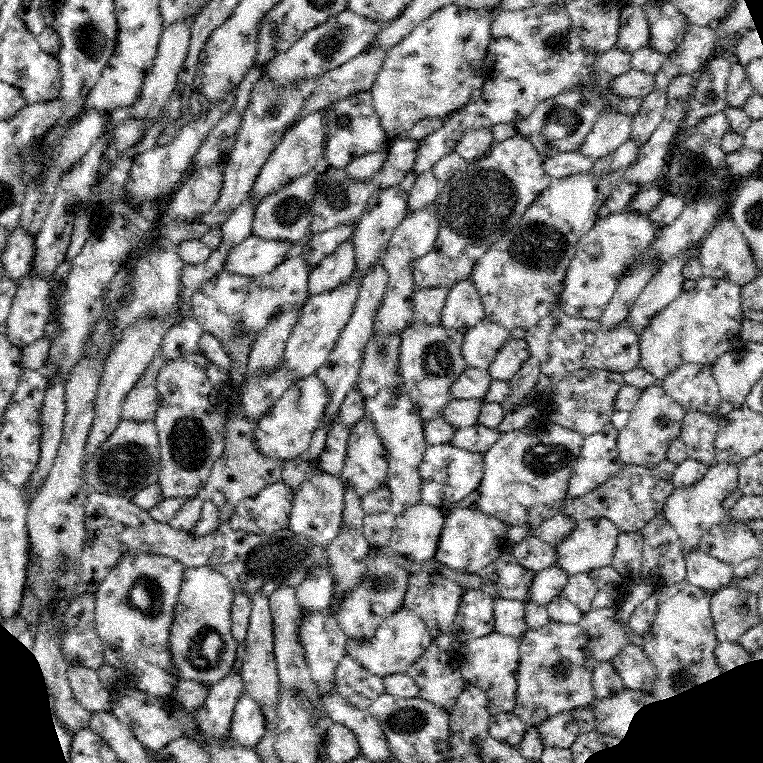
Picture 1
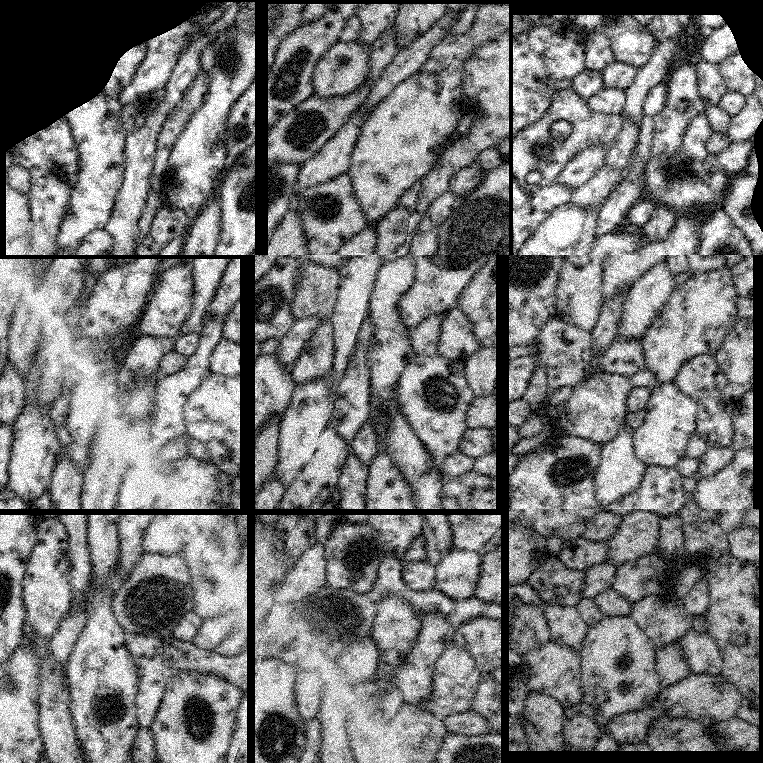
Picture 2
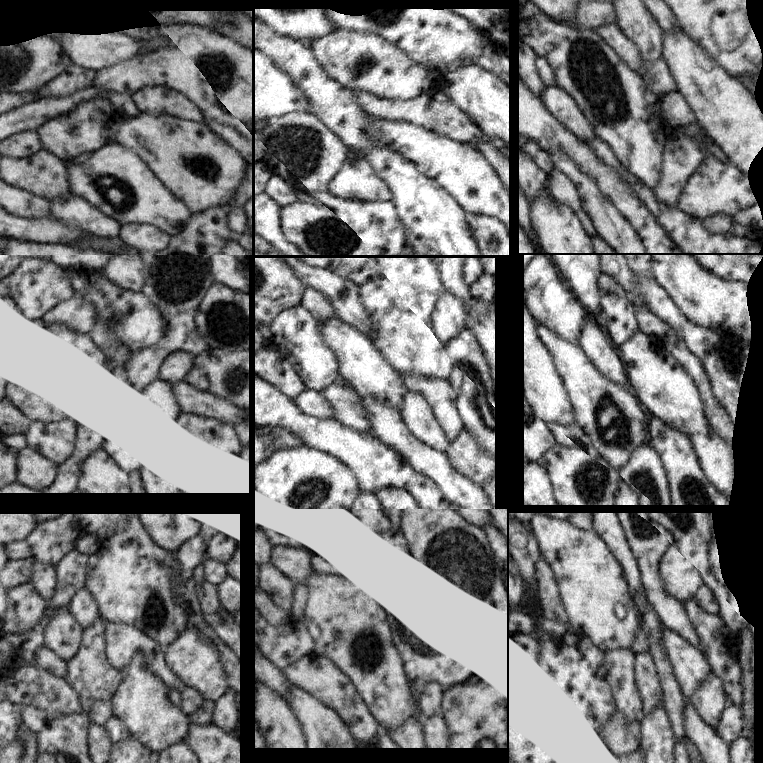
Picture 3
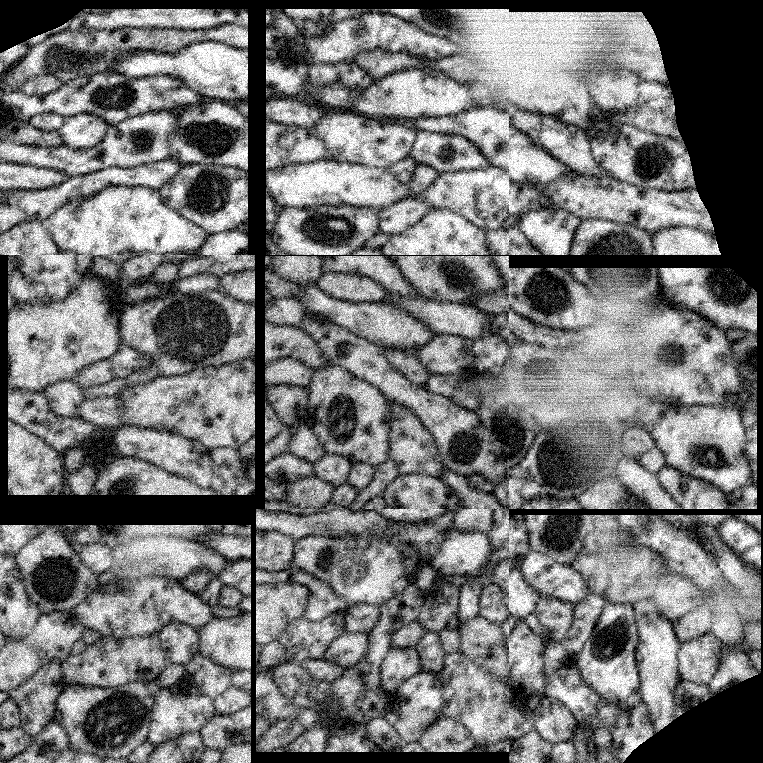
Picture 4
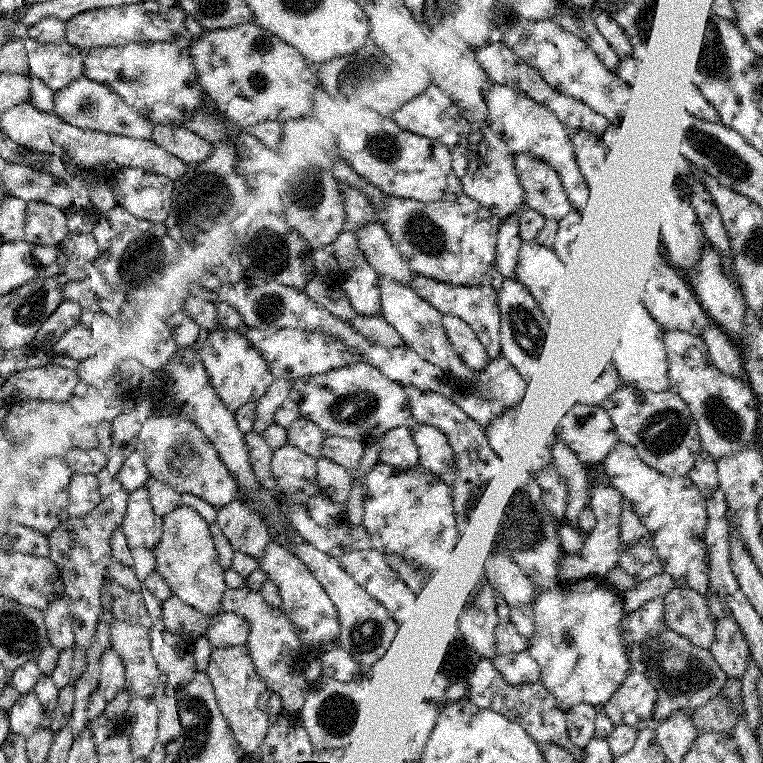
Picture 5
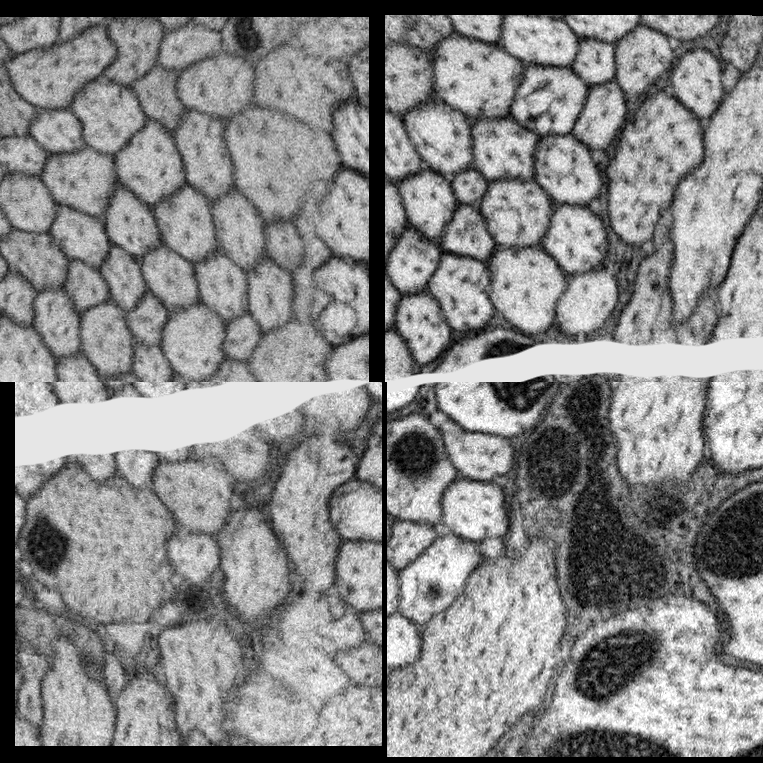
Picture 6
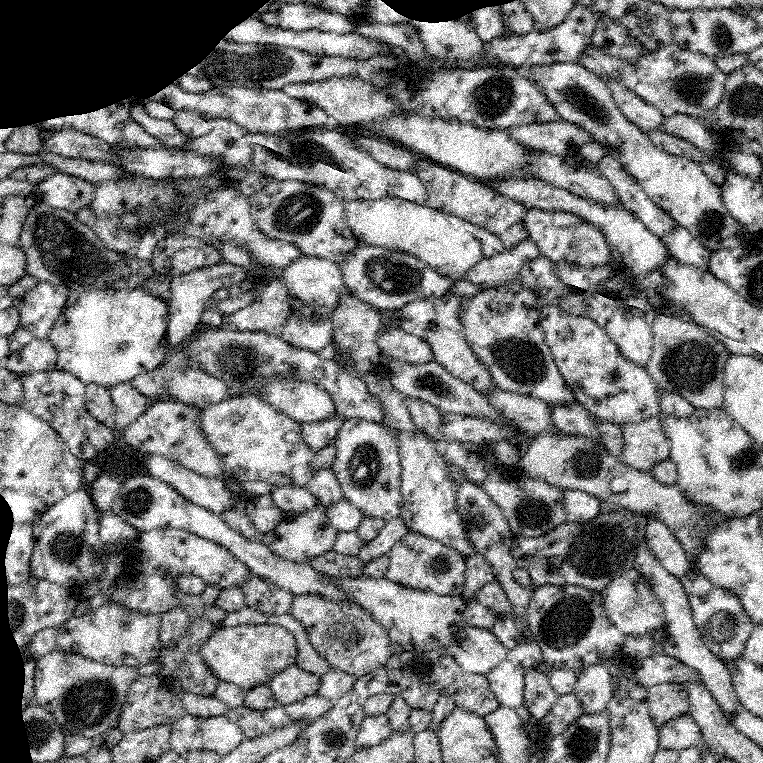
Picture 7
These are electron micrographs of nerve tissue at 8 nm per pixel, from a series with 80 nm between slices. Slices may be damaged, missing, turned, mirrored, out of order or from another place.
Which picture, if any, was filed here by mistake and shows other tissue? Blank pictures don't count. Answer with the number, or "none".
6

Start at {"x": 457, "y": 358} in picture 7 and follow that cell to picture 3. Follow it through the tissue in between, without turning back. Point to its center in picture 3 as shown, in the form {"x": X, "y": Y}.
{"x": 441, "y": 395}

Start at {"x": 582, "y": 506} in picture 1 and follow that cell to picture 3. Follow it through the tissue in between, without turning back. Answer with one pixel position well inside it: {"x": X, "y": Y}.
{"x": 91, "y": 674}

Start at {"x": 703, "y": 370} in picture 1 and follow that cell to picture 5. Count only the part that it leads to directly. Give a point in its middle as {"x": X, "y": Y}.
{"x": 227, "y": 629}

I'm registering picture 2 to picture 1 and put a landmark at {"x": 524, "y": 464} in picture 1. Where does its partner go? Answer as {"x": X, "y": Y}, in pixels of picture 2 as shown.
{"x": 545, "y": 479}

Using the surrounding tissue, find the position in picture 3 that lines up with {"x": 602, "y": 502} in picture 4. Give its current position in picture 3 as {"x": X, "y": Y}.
{"x": 117, "y": 268}

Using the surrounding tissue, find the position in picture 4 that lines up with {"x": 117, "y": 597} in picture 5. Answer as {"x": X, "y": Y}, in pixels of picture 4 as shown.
{"x": 301, "y": 690}

